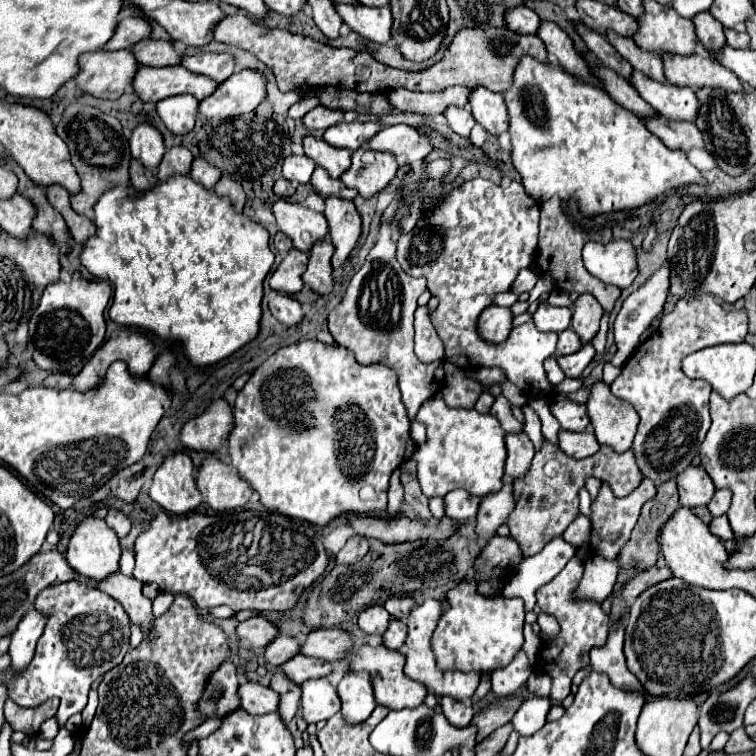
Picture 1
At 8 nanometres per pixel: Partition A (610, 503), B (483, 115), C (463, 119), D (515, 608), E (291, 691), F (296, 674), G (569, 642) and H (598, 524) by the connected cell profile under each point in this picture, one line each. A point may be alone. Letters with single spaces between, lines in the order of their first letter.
A H
B
C
D
E
F
G

